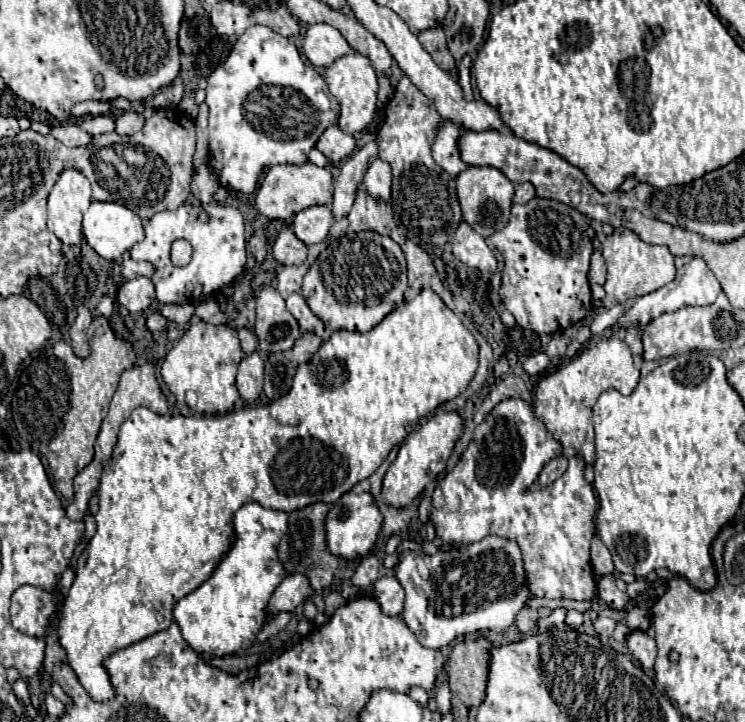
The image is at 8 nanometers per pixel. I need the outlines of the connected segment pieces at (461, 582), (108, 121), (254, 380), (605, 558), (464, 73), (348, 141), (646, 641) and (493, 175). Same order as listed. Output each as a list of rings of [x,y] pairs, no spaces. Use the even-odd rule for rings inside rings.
[[[496,535],[462,549],[440,549],[434,557],[412,551],[398,563],[396,577],[406,591],[402,617],[428,649],[442,649],[476,631],[506,631],[530,597],[518,545]],[[420,563],[430,567],[430,579],[422,577]]]
[[[98,115],[98,117],[86,117],[80,123],[80,129],[84,129],[90,135],[100,135],[106,131],[114,131],[114,121],[110,115]]]
[[[258,351],[248,353],[242,357],[236,377],[236,387],[240,391],[240,397],[248,403],[256,401],[262,393],[262,373],[264,373],[264,361]]]
[[[598,535],[592,537],[592,545],[590,545],[590,559],[592,559],[592,567],[596,575],[610,575],[614,573],[614,565],[612,565],[612,557],[608,547],[598,539]]]
[[[465,55],[460,65],[458,65],[458,83],[466,95],[466,99],[472,99],[472,89],[470,89],[470,67],[472,58],[470,55]]]
[[[330,125],[322,133],[322,137],[318,139],[316,149],[322,151],[330,161],[338,163],[338,161],[342,161],[344,157],[348,157],[356,149],[356,141],[354,141],[352,135],[344,133],[338,125]]]
[[[632,631],[626,639],[630,653],[642,663],[644,669],[652,669],[656,661],[656,641],[644,631]]]
[[[466,167],[456,177],[456,193],[458,193],[458,201],[460,201],[460,207],[462,207],[464,221],[476,233],[480,233],[484,239],[506,227],[508,217],[510,217],[510,207],[512,207],[514,185],[500,169],[494,169],[494,167]]]

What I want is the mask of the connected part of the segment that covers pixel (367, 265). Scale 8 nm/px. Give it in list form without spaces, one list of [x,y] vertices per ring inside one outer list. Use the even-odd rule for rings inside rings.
[[[346,233],[328,243],[314,265],[304,275],[302,295],[312,313],[332,331],[370,331],[390,311],[394,311],[406,291],[406,259],[400,245],[380,233]]]

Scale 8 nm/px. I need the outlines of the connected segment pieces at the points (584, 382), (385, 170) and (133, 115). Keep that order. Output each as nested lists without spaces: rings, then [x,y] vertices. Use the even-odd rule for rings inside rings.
[[[620,337],[600,339],[596,345],[584,349],[570,361],[566,361],[556,373],[542,379],[534,393],[534,411],[546,423],[548,431],[562,443],[564,455],[580,453],[588,465],[594,463],[594,427],[592,409],[600,393],[618,389],[622,395],[630,395],[640,381],[640,369],[628,345]]]
[[[376,159],[370,169],[364,175],[364,187],[366,191],[374,197],[374,199],[382,199],[382,201],[390,201],[390,183],[392,183],[392,173],[390,173],[390,165],[386,165],[386,161]]]
[[[126,111],[116,117],[116,133],[118,135],[134,135],[144,127],[144,117],[136,111]]]

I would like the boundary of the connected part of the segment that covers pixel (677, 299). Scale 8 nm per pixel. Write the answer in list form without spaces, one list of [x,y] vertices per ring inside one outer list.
[[[694,257],[690,259],[686,265],[682,265],[678,271],[676,271],[676,277],[674,281],[670,281],[668,285],[660,287],[658,291],[654,293],[648,293],[644,297],[638,297],[626,311],[624,317],[620,317],[618,325],[620,329],[626,329],[628,325],[632,323],[648,323],[652,321],[654,317],[660,317],[662,313],[670,313],[670,311],[676,311],[680,307],[686,307],[686,305],[696,305],[696,307],[702,307],[702,305],[712,305],[720,293],[720,283],[718,279],[714,277],[714,273],[710,271],[710,267],[706,265],[706,261],[702,257]]]

